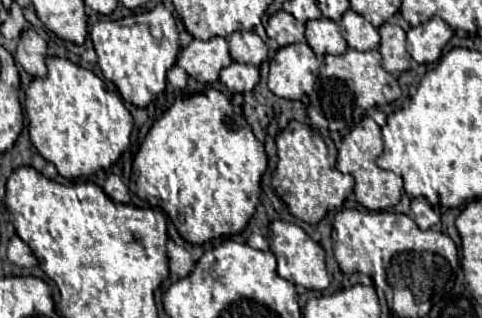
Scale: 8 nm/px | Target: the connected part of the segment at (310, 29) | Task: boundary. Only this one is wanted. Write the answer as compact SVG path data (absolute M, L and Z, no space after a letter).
M315 19L307 21L305 25L305 41L315 51L315 55L321 59L325 55L341 55L347 51L347 41L341 35L341 29L331 19Z

